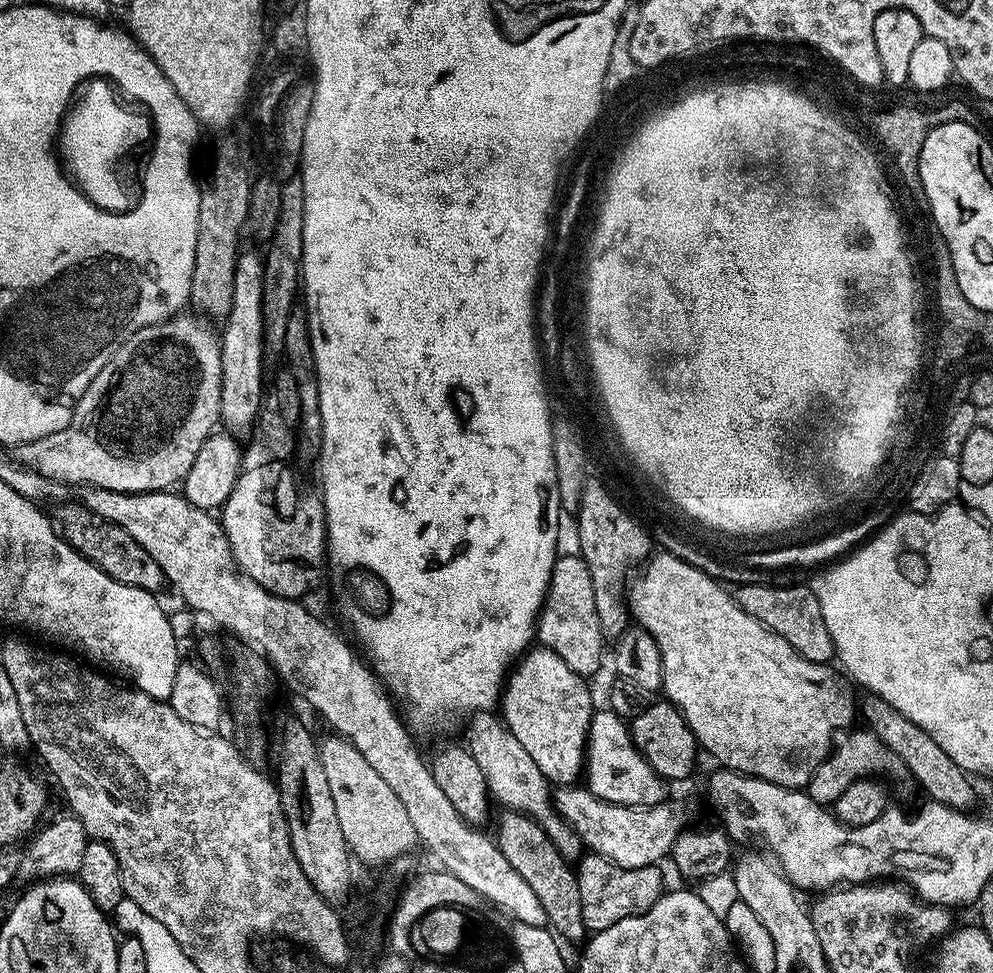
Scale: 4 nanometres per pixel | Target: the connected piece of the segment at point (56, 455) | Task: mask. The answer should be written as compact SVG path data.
M184 315L170 316L167 320L140 328L137 332L125 336L110 354L106 366L102 366L102 370L98 370L94 382L90 382L90 386L86 386L86 390L76 401L76 407L72 409L72 417L68 425L54 434L46 434L37 440L15 445L15 463L22 464L24 467L42 474L47 480L51 480L60 486L63 486L63 484L80 484L79 486L105 488L106 490L118 490L119 492L162 492L171 489L175 485L172 484L175 480L176 483L183 481L202 446L202 442L206 442L206 438L212 435L217 427L222 384L219 339L214 335L214 332L212 336L211 330L207 328L207 326L209 327L207 323L201 322L195 315L192 315L193 317Z

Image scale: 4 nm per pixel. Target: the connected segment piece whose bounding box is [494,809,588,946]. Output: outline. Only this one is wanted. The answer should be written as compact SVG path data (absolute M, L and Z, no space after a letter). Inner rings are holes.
M512 809L501 811L496 822L496 832L494 831L494 839L496 845L502 852L502 856L506 858L506 862L510 863L511 868L534 892L534 896L543 908L545 921L551 928L551 931L559 938L566 939L572 944L581 945L587 935L587 928L581 920L581 899L578 895L578 884L575 871L570 867L565 857L553 847L551 841L544 832L544 828L536 823L532 817L522 815L521 812L515 812Z

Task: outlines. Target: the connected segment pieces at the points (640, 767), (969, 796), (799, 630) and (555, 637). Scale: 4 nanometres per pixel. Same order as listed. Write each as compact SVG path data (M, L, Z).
M607 710L593 711L586 739L586 787L599 800L622 806L650 806L665 799L665 781L636 749L627 723Z
M871 694L863 698L865 700L861 699L858 704L858 712L862 720L864 716L863 723L886 746L890 746L894 754L898 754L898 758L908 768L909 777L913 781L916 779L920 783L921 790L928 795L925 797L929 801L945 804L951 808L971 809L971 804L976 800L976 788L968 781L971 780L969 773L963 772L954 762L954 758L950 758L950 754L946 754L946 750L942 750L942 746L938 746L938 742L934 742L930 734L926 734L926 730L914 726L914 722L898 714L894 706L890 706L882 698Z
M747 582L735 589L736 604L750 614L762 626L766 626L774 634L786 638L794 650L802 658L810 662L828 664L833 659L832 639L822 622L822 612L818 606L818 598L812 593L811 587L800 584L788 584L785 588L775 588L772 584L754 584Z
M561 555L553 564L542 607L535 618L534 636L543 647L554 650L554 654L579 676L591 677L591 672L599 666L606 637L600 629L597 607L594 606L594 578L590 578L583 556Z

